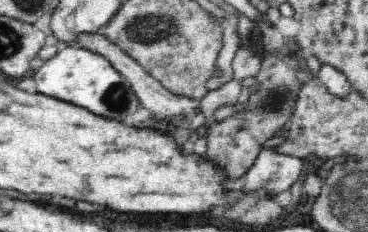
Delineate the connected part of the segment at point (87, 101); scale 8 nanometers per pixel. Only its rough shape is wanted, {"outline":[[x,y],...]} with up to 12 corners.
{"outline":[[64,47],[38,62],[40,94],[124,122],[140,105],[107,58]]}

